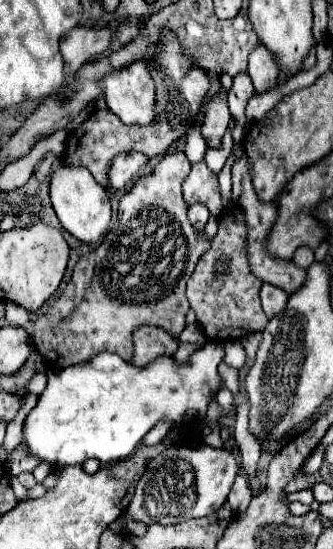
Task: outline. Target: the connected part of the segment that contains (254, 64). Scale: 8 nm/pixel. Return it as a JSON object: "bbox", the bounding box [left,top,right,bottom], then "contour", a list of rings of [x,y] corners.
{"bbox":[248,43,280,93],"contour":[[[262,43],[250,53],[250,65],[248,65],[248,73],[252,77],[254,89],[256,93],[264,93],[268,89],[272,89],[278,81],[278,73],[280,73],[280,65],[276,55],[272,55],[272,51],[268,51]]]}

